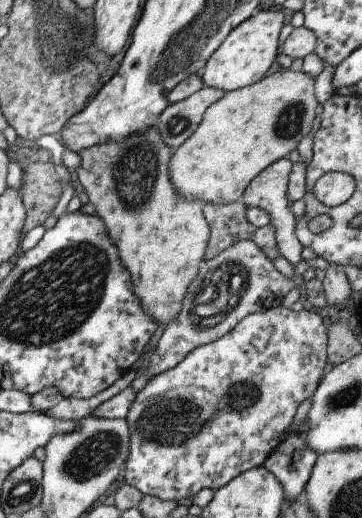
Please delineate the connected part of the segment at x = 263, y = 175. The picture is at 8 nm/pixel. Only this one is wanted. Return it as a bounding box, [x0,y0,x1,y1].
[241,158,302,267]

